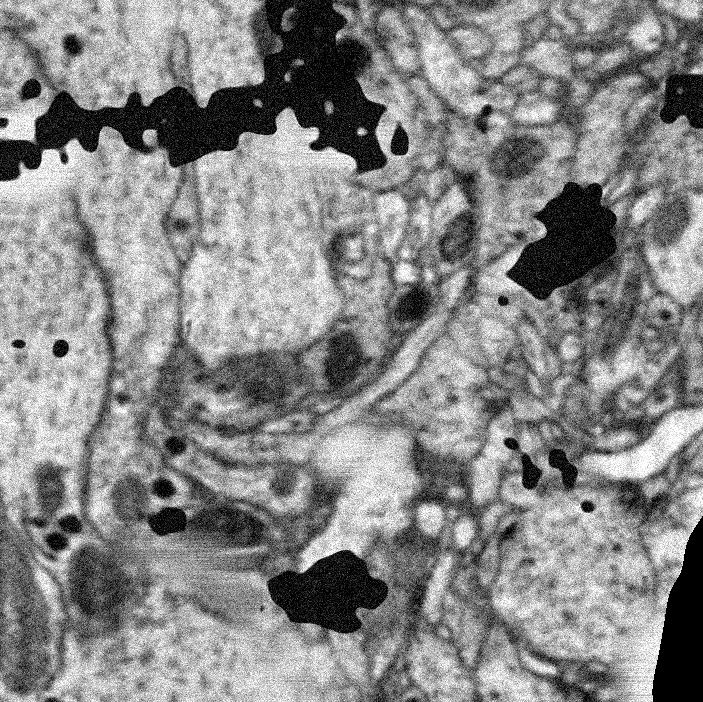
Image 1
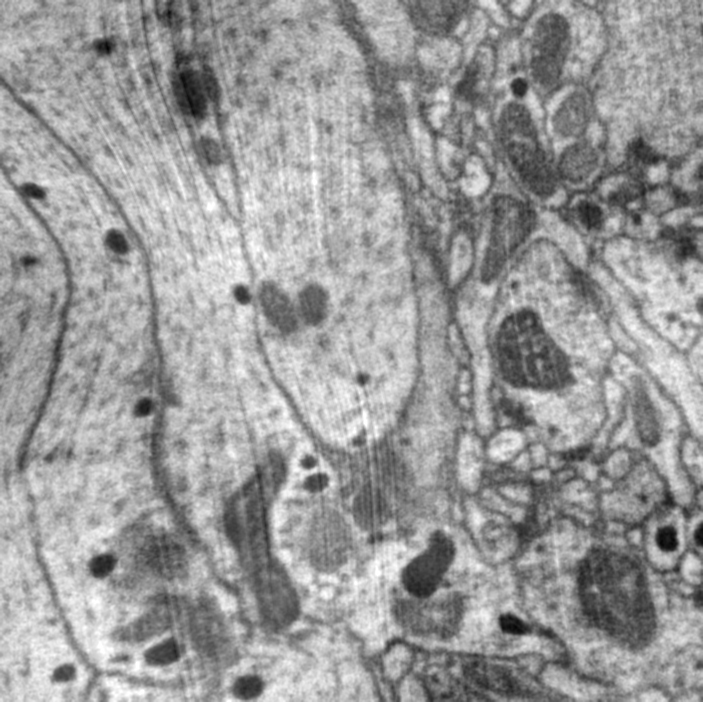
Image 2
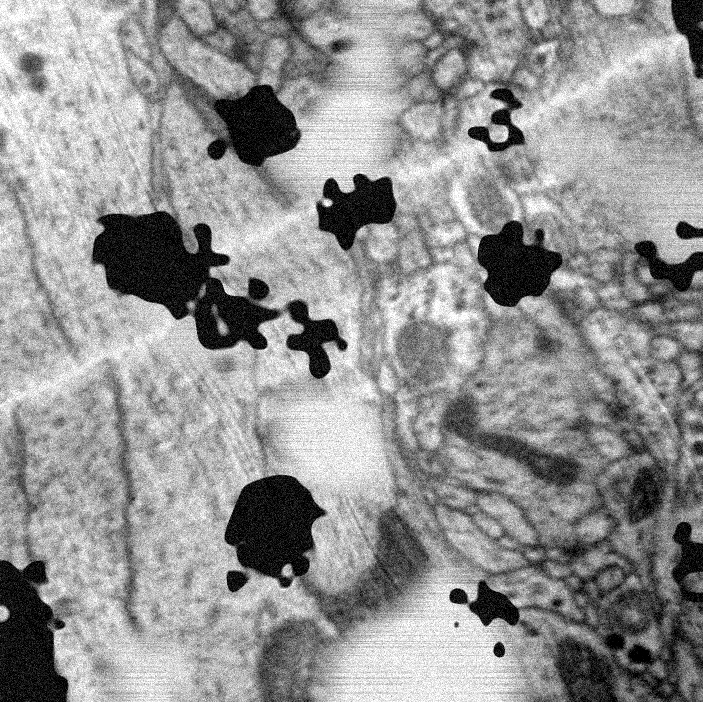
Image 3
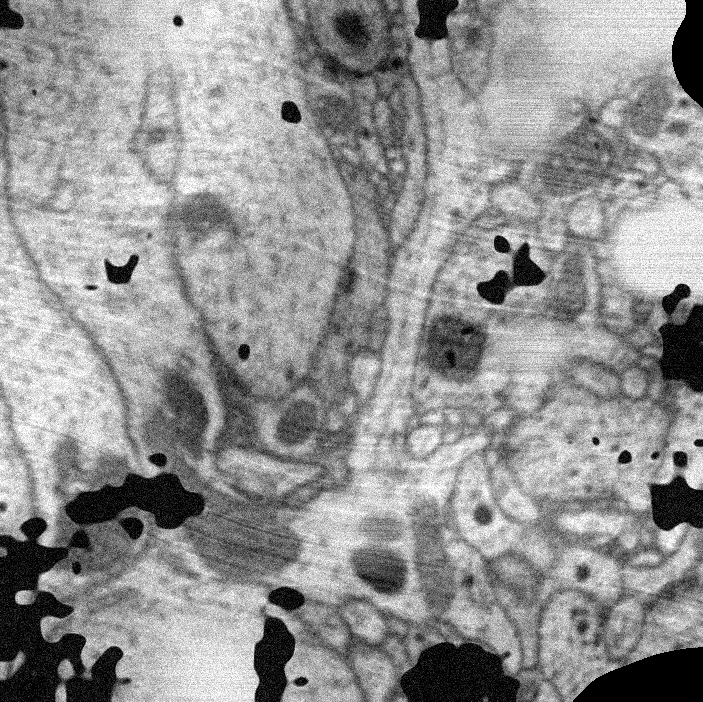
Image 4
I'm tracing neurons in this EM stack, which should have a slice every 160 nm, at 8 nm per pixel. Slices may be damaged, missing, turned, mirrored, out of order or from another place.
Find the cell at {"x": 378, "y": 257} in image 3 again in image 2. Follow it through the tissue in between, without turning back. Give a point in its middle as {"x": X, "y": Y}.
{"x": 451, "y": 159}

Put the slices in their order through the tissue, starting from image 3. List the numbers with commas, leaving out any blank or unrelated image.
3, 2, 4, 1

